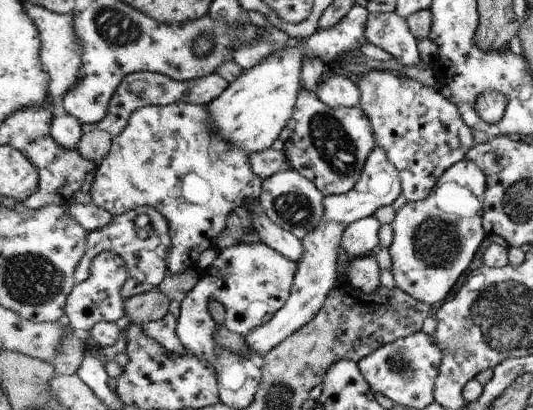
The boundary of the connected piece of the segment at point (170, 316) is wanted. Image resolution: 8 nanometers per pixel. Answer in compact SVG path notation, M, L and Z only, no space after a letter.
M173 300L169 305L168 313L163 319L146 322L141 327L142 333L145 333L146 337L159 343L168 353L176 357L186 357L188 352L182 347L176 337L176 326L180 313L181 303Z

